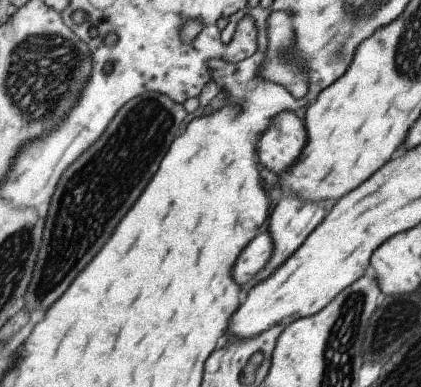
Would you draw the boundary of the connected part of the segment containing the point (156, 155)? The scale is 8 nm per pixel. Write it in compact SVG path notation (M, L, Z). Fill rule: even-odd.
M147 92L117 111L103 135L69 164L50 197L43 237L26 292L25 311L47 309L109 239L111 231L135 203L171 141L179 135L185 111L165 94ZM113 177L113 185L105 185Z

